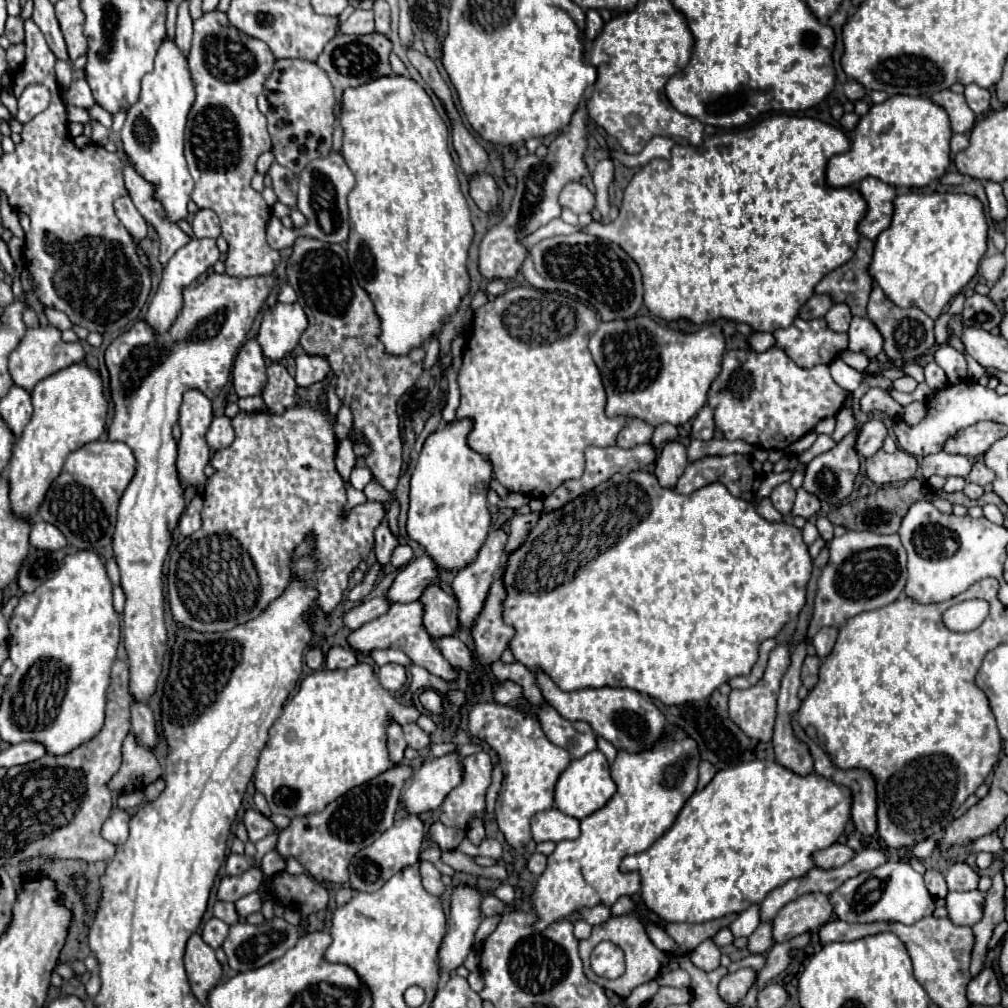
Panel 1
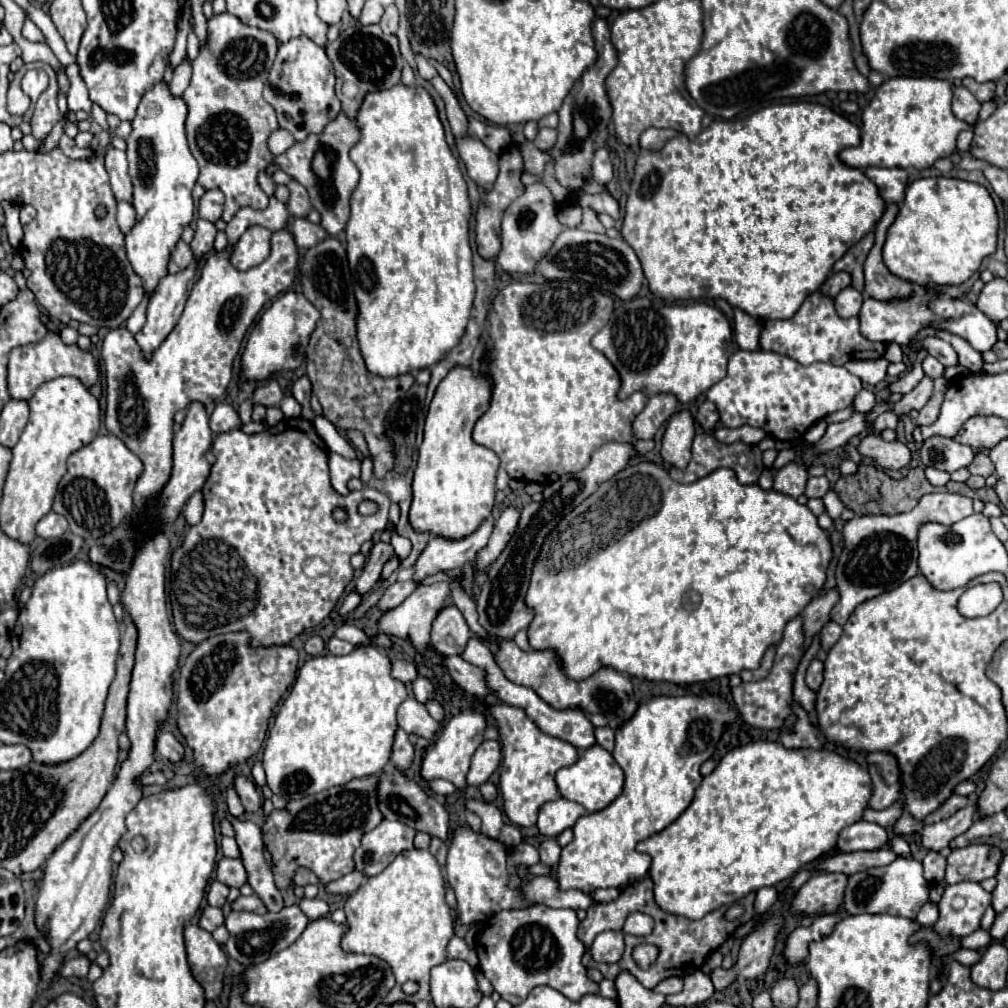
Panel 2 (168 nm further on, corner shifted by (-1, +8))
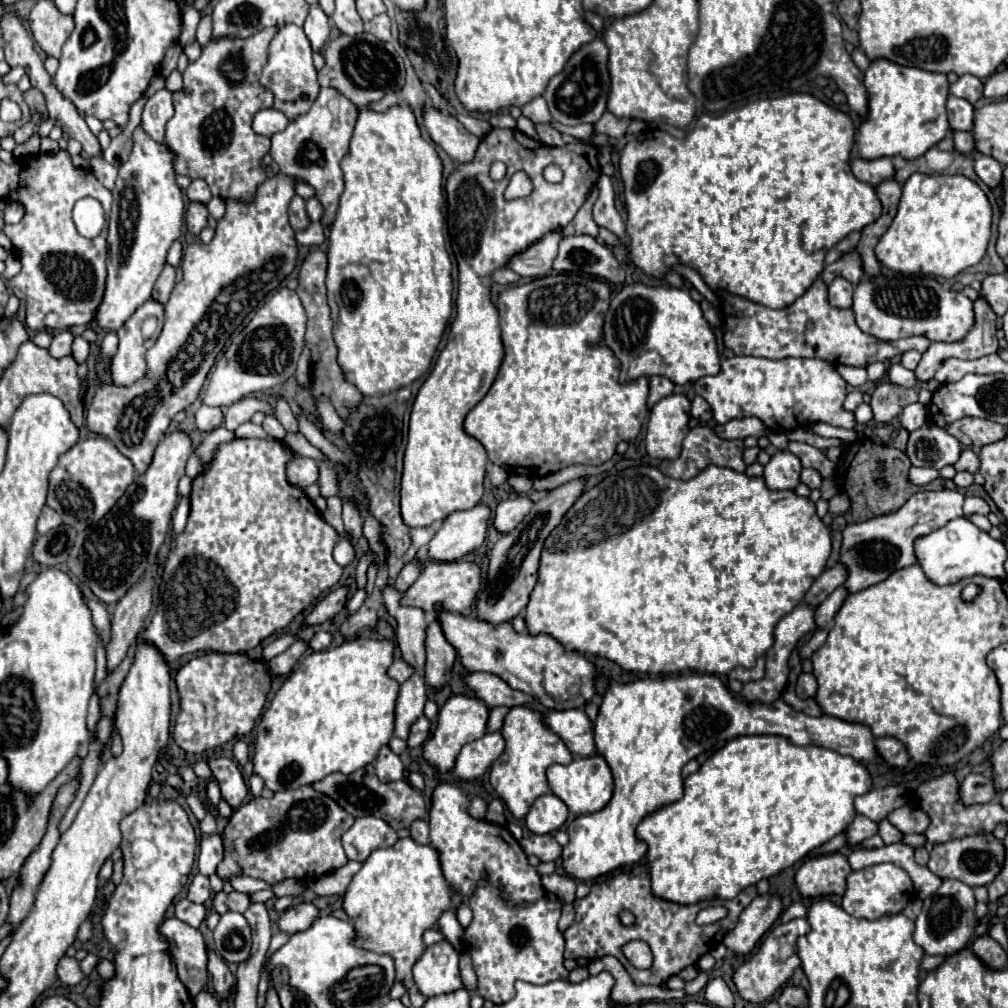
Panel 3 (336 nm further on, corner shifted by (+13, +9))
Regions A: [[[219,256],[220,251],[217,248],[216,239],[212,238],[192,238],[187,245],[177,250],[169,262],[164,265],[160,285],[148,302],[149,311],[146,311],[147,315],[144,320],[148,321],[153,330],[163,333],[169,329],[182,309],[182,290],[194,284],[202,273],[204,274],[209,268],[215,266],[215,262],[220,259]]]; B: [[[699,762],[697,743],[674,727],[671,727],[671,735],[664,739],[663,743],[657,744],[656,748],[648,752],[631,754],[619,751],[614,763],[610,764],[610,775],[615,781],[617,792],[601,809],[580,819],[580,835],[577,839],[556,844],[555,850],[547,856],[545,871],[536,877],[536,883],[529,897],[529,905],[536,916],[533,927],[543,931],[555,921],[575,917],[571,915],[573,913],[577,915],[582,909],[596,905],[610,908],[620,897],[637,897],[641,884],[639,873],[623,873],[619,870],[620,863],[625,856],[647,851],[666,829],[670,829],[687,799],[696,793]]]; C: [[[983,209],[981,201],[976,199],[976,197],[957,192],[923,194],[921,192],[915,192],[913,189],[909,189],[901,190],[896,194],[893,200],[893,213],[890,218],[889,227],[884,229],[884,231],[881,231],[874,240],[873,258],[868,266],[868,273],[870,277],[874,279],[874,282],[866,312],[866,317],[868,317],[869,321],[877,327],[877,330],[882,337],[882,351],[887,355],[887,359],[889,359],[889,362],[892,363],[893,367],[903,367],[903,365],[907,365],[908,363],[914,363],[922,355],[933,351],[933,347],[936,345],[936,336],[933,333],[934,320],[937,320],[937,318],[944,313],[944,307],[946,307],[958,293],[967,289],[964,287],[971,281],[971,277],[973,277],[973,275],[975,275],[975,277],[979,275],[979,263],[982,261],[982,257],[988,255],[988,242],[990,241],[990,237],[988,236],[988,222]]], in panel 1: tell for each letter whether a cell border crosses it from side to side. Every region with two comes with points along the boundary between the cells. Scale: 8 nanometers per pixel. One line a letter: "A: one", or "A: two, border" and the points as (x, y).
A: one
B: one
C: two, border (874, 281), (894, 304), (901, 307), (909, 305), (920, 308), (934, 319)

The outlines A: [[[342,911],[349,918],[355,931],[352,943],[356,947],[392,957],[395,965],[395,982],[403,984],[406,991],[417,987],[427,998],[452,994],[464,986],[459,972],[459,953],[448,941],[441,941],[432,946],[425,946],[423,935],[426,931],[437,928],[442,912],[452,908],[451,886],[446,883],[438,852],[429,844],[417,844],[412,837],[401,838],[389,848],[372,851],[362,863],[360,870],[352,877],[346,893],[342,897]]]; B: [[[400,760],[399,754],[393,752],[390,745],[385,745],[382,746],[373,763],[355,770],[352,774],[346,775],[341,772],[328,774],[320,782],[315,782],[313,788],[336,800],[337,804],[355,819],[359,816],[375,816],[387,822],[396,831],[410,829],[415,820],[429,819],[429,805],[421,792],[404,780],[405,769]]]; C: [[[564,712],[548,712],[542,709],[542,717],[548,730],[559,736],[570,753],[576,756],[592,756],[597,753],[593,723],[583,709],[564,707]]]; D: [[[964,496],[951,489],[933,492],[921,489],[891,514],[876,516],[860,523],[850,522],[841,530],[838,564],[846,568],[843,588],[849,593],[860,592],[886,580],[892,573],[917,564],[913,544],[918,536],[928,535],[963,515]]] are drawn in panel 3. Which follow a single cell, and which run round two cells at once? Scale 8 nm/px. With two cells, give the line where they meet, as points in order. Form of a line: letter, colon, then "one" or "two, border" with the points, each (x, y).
A: two, border (426, 946), (412, 967), (412, 978), (415, 986)
B: two, border (373, 763), (375, 774), (382, 781), (403, 779)
C: one
D: one

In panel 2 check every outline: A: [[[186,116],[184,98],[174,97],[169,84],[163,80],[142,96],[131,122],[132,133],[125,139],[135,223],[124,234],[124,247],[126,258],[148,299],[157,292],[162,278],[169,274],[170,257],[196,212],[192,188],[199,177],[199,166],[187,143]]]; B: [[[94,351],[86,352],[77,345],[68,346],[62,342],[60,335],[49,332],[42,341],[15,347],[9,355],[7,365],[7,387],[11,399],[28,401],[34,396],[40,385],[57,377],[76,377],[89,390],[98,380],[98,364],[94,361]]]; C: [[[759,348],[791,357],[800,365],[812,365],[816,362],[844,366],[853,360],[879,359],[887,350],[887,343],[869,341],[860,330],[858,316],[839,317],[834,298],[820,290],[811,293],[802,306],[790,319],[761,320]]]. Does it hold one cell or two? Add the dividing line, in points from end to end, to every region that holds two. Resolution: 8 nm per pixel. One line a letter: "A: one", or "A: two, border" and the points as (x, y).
A: one
B: one
C: one

